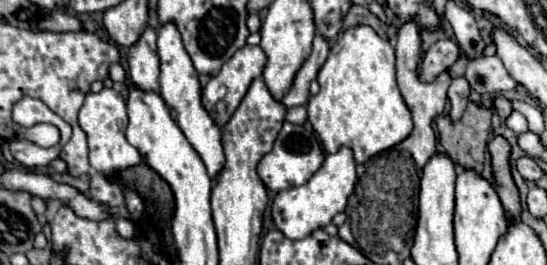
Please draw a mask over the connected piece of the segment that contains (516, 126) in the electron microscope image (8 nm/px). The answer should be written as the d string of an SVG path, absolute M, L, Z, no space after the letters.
M515 111L507 117L507 121L505 121L505 123L507 123L507 127L509 127L509 129L513 129L515 133L525 133L525 131L527 131L525 117L523 117L523 115L517 115Z

